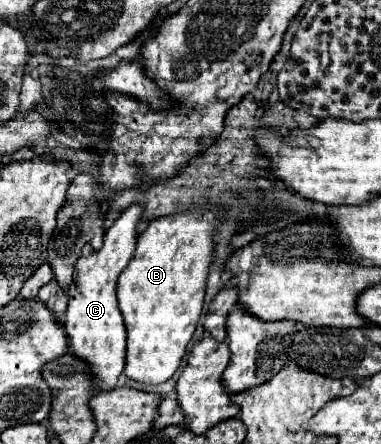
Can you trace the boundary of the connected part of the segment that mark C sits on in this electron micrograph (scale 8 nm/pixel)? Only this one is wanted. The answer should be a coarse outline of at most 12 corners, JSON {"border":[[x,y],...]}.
{"border":[[142,205],[84,247],[64,317],[70,353],[96,389],[124,371],[118,275],[134,255]]}

